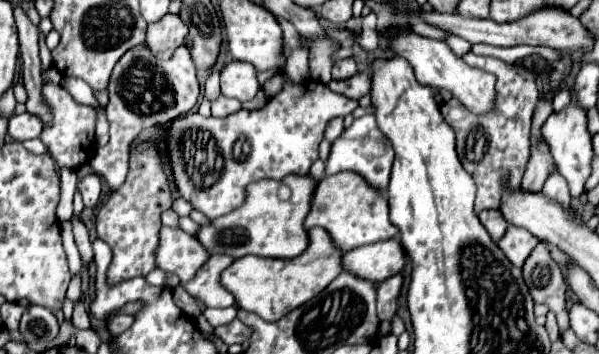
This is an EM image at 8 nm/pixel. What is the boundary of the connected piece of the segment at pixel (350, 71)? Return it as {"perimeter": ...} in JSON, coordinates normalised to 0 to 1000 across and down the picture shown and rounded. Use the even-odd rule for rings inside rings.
{"perimeter":[[[573,167],[573,172],[563,172],[553,195],[553,212],[556,223],[583,223],[596,206],[596,189],[593,189],[593,172],[589,167]]]}

